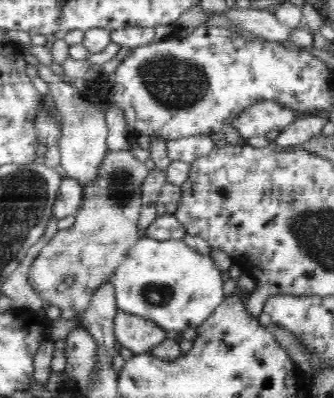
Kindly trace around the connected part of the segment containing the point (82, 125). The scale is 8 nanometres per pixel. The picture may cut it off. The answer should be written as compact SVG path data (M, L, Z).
M24 53L23 60L25 64L34 64L38 76L48 83L49 93L54 99L56 110L62 116L62 138L59 142L61 170L66 172L66 176L78 180L82 185L88 181L93 181L97 177L98 167L101 165L103 156L108 150L108 127L104 112L100 112L99 108L88 103L74 85L71 86L59 78L49 65L38 62L38 59L32 54Z

